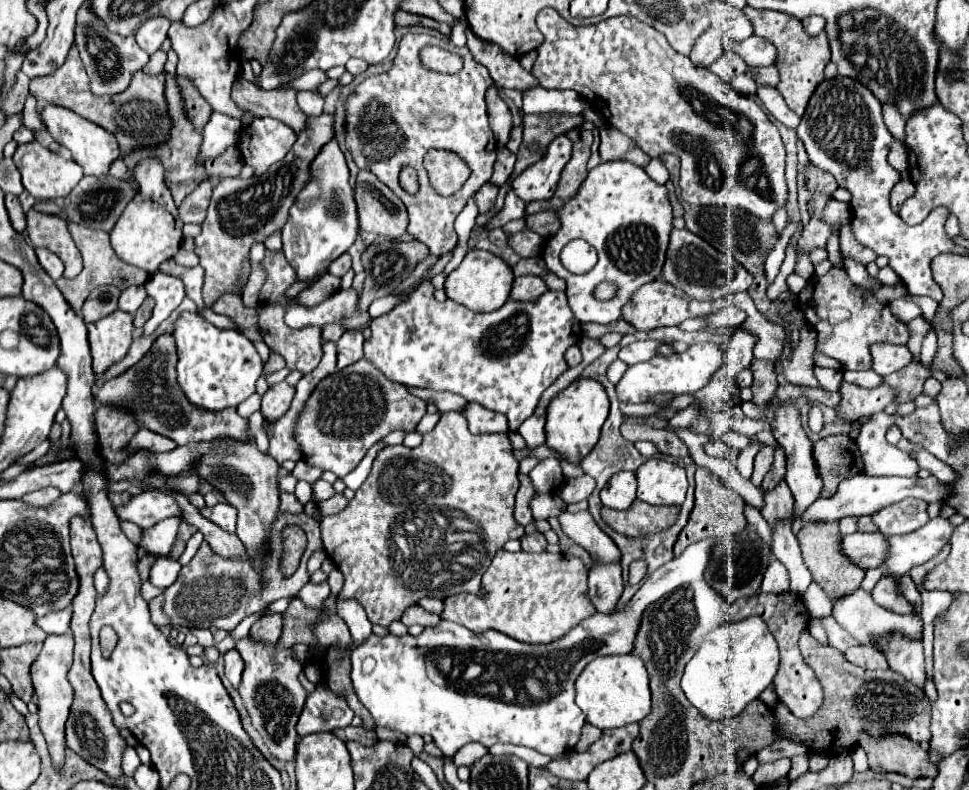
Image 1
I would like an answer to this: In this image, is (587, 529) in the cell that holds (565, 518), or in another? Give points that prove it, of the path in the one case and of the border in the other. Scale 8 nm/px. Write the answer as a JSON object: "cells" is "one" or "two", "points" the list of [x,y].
{"cells":"one","points":[[576,526]]}

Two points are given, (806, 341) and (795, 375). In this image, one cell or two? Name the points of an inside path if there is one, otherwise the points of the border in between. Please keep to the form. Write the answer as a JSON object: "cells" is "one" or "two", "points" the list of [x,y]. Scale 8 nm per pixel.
{"cells":"one","points":[[804,358]]}

